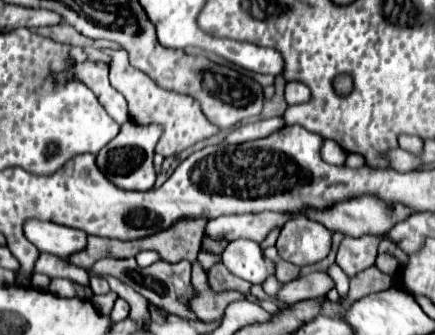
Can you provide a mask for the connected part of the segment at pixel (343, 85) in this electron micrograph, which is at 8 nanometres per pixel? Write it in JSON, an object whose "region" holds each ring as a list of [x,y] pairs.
{"region":[[[338,75],[334,77],[334,91],[338,95],[348,95],[352,91],[352,77],[350,75]]]}

